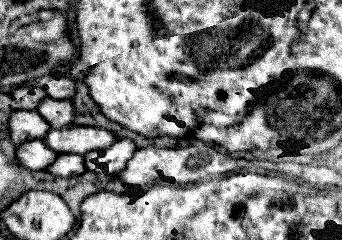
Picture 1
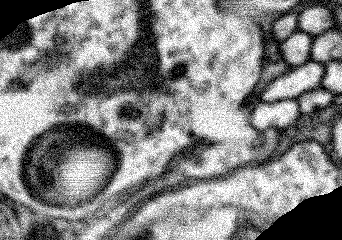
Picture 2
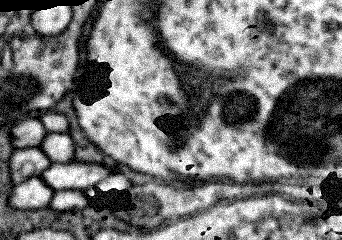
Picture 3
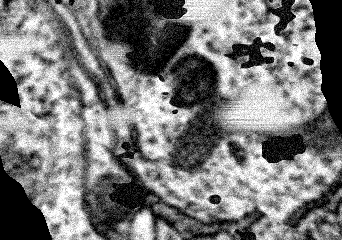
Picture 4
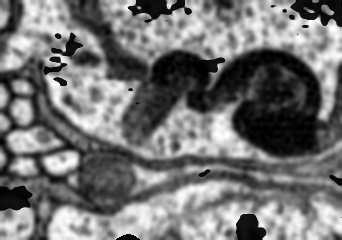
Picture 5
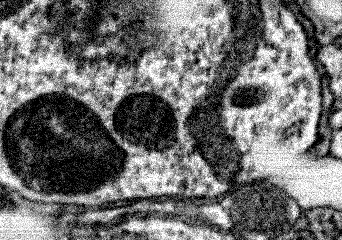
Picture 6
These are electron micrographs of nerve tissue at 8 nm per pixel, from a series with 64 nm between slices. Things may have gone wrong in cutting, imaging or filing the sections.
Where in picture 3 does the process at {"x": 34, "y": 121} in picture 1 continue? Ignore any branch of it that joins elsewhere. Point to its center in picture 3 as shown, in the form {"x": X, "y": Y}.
{"x": 24, "y": 163}

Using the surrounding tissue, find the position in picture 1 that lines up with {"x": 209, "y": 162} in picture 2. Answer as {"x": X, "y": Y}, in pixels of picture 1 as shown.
{"x": 182, "y": 171}

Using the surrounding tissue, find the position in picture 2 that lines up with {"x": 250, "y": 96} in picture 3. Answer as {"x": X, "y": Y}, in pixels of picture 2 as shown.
{"x": 113, "y": 108}

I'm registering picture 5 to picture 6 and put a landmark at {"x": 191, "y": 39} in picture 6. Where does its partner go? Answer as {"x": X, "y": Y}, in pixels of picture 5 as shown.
{"x": 130, "y": 0}

